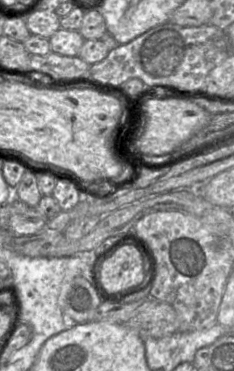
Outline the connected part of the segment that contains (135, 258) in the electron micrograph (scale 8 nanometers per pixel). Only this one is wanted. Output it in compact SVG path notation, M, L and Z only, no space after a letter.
M126 244L101 262L98 276L107 295L119 296L147 280L148 263L134 245Z

